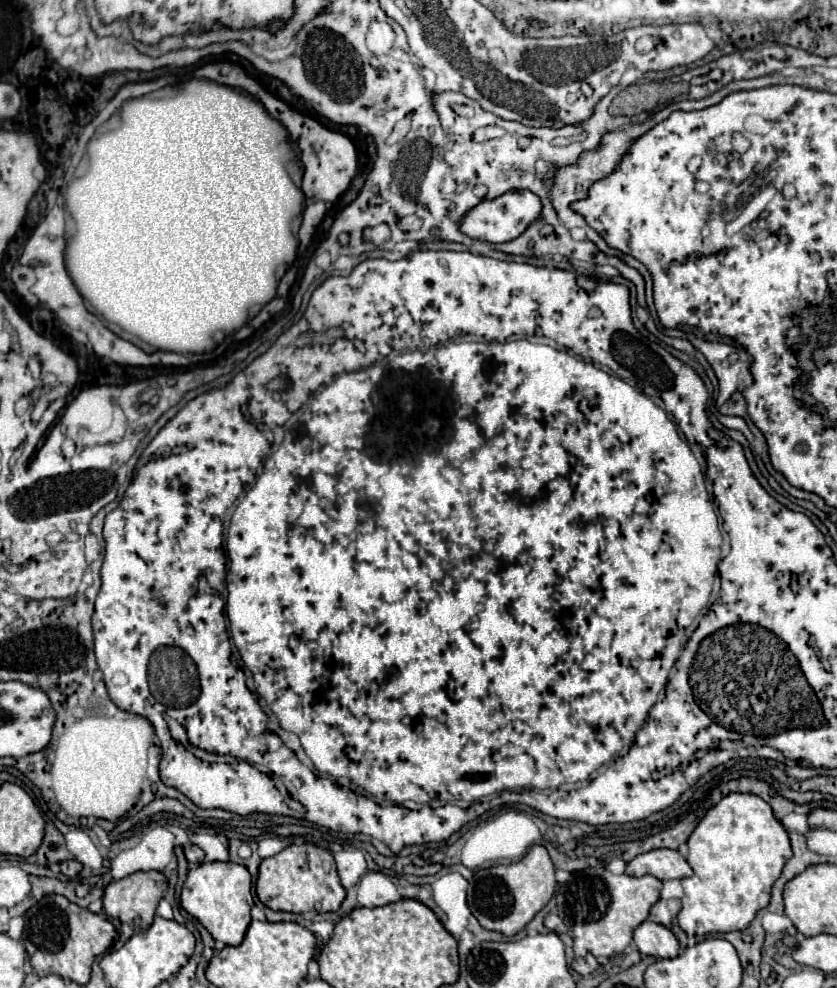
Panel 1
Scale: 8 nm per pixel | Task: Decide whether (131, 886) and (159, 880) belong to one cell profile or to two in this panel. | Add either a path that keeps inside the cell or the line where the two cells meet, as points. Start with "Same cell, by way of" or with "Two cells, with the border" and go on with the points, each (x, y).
Same cell, by way of (150, 876)

